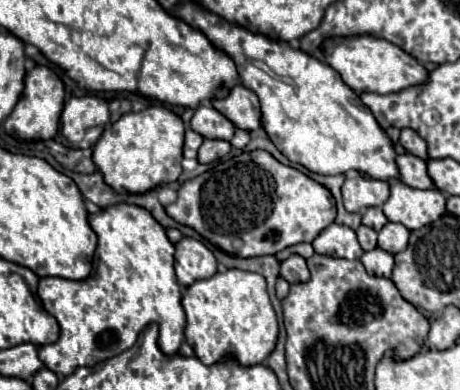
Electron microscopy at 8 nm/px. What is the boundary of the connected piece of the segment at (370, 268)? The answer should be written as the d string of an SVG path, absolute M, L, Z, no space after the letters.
M376 247L374 251L366 251L360 261L364 263L368 275L376 275L376 277L390 277L392 269L394 269L394 255Z

